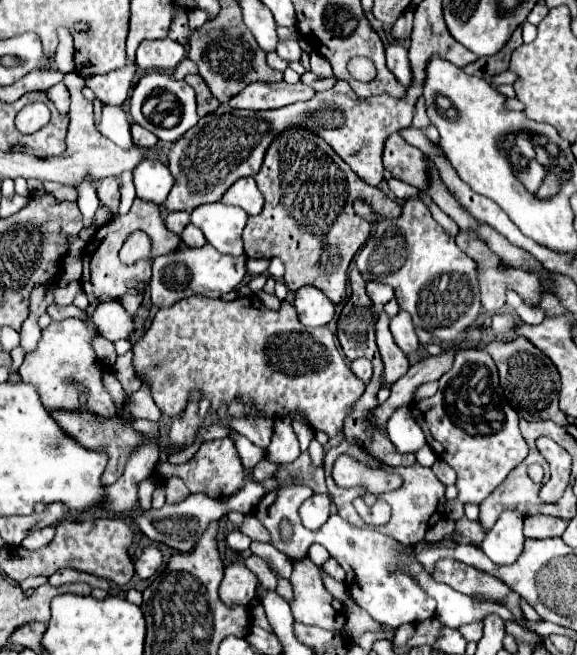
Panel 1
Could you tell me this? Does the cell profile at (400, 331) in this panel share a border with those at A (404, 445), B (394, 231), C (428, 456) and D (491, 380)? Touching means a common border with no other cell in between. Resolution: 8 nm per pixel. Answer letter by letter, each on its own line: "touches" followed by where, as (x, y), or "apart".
A: apart
B: touches (409, 315)
C: apart
D: apart

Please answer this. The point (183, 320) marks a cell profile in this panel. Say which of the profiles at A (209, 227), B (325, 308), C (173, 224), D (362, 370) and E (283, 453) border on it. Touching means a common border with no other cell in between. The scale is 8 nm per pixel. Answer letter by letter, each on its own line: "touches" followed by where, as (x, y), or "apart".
A: apart
B: touches (301, 321)
C: apart
D: touches (355, 374)
E: touches (283, 418)

